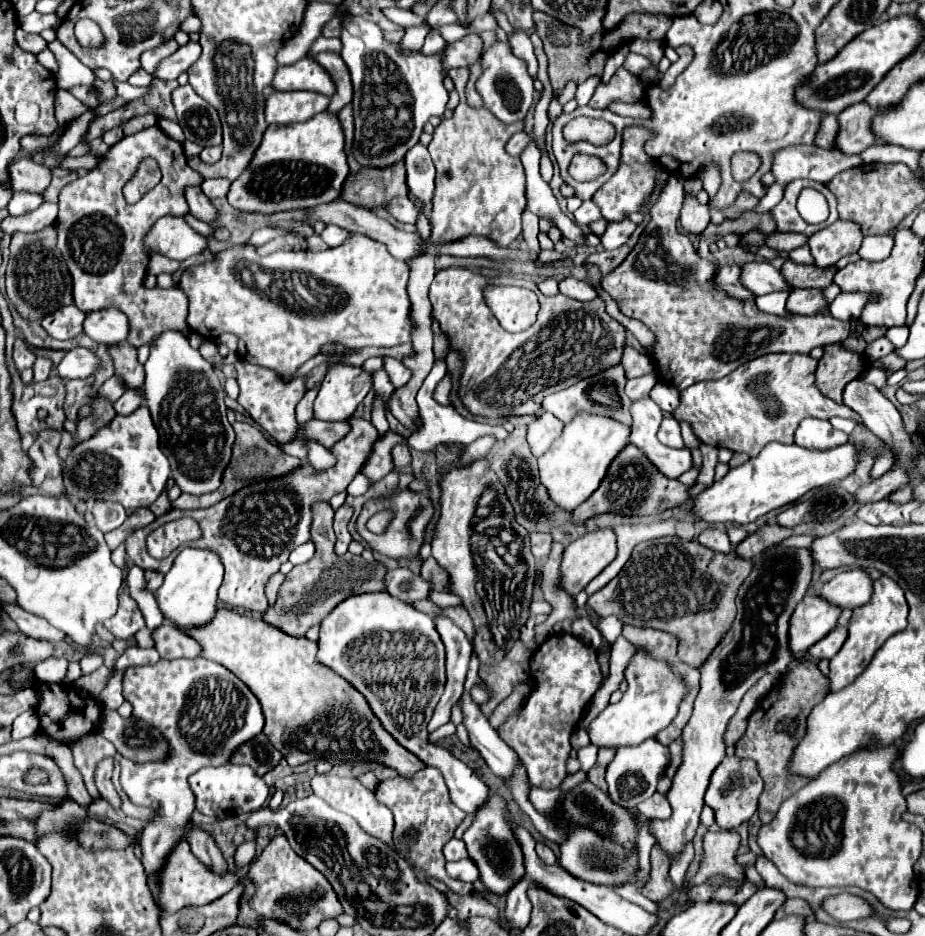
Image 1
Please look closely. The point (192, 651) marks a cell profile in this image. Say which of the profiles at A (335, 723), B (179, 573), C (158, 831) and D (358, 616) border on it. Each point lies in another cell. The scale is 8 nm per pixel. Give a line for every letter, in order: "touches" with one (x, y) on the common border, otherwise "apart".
A: touches (198, 642)
B: touches (176, 628)
C: touches (180, 658)
D: apart

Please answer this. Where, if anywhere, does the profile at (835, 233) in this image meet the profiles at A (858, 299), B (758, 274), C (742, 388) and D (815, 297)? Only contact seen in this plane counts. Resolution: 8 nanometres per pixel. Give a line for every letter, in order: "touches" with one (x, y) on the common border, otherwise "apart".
A: apart
B: apart
C: apart
D: apart

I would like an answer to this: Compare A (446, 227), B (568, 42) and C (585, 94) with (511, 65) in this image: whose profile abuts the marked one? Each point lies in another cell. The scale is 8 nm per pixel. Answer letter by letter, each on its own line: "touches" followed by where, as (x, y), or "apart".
A: touches (498, 117)
B: apart
C: apart

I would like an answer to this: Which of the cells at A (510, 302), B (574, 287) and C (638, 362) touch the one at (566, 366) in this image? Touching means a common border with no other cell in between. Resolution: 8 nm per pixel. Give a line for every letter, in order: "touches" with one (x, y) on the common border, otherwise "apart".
A: touches (495, 315)
B: touches (577, 299)
C: touches (622, 352)

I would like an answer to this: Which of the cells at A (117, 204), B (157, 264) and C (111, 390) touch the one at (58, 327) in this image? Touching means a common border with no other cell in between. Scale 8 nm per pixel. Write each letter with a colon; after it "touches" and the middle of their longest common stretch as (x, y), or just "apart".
A: touches (79, 308)
B: apart
C: apart

